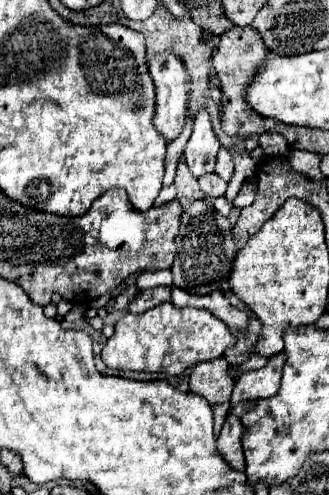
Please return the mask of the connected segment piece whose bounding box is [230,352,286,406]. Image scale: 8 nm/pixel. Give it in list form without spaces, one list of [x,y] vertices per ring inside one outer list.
[[[278,352],[276,356],[268,358],[264,368],[252,370],[252,372],[246,372],[244,376],[240,376],[240,380],[236,380],[236,384],[234,384],[230,404],[236,406],[240,402],[274,396],[280,388],[284,362],[286,362],[286,354]]]

